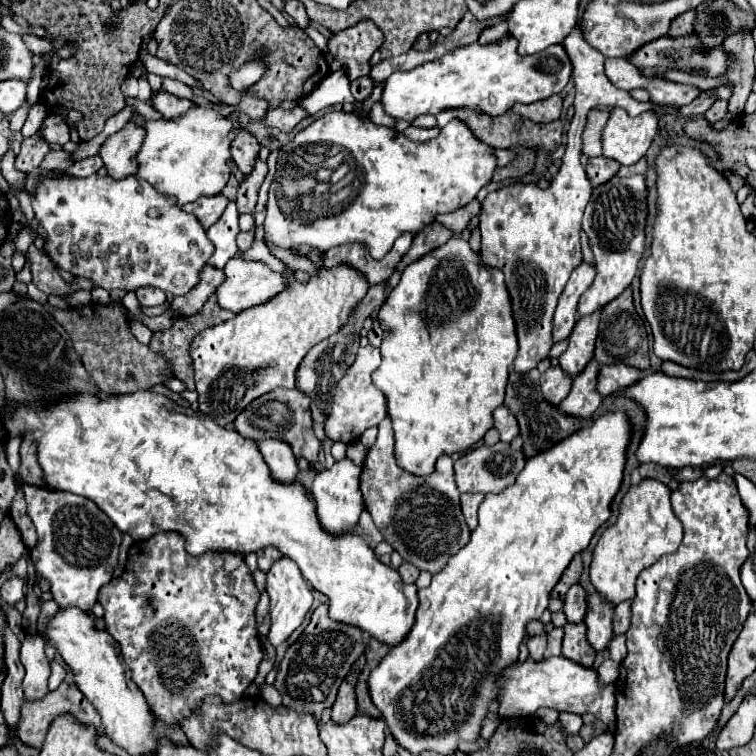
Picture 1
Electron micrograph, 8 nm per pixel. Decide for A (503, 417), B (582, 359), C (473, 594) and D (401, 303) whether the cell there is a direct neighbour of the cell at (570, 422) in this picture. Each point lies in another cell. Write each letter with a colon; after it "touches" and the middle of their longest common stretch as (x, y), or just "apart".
A: touches (514, 418)
B: apart
C: touches (556, 443)
D: touches (506, 385)

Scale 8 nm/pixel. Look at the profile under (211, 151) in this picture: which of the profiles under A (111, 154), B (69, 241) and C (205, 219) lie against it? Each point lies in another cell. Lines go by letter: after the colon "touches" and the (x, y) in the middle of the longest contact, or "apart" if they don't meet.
A: touches (142, 142)
B: touches (158, 189)
C: touches (200, 197)

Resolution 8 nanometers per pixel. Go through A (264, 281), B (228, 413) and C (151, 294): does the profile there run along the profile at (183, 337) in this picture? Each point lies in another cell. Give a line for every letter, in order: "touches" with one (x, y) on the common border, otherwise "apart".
A: touches (220, 307)
B: touches (192, 343)
C: apart

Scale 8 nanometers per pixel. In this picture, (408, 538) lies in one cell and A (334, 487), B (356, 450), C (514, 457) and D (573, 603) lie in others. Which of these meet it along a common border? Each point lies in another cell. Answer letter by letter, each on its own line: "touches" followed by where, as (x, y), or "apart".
A: touches (360, 488)
B: touches (365, 456)
C: touches (454, 479)
D: apart

